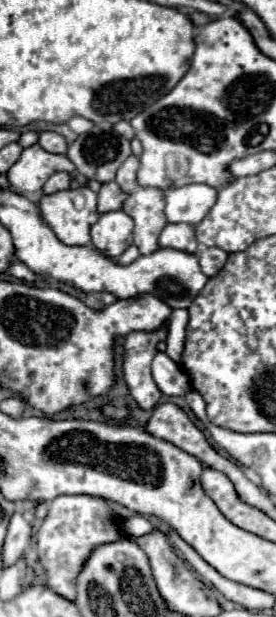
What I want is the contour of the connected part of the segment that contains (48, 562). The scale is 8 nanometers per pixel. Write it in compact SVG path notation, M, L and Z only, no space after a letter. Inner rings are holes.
M59 495L51 501L49 513L43 519L43 525L37 533L37 547L39 547L39 561L45 567L47 575L47 587L53 589L57 595L65 597L67 601L77 599L77 587L75 579L81 573L85 561L89 555L105 545L119 541L123 537L123 531L119 529L121 517L117 517L109 501L103 497L91 497L91 495Z

